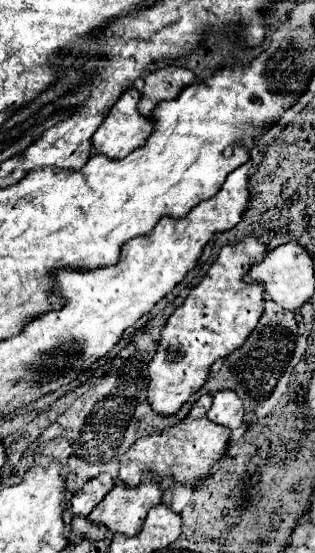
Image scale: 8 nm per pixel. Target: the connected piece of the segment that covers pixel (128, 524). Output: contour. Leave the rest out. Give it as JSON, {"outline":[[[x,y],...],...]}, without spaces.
{"outline":[[[143,472],[143,480],[139,486],[125,486],[125,484],[115,484],[115,488],[93,508],[91,512],[91,520],[105,524],[111,532],[121,532],[125,536],[135,536],[141,532],[143,520],[147,516],[147,510],[155,504],[161,502],[163,496],[163,488],[159,486],[159,476],[155,476],[155,472]]]}

